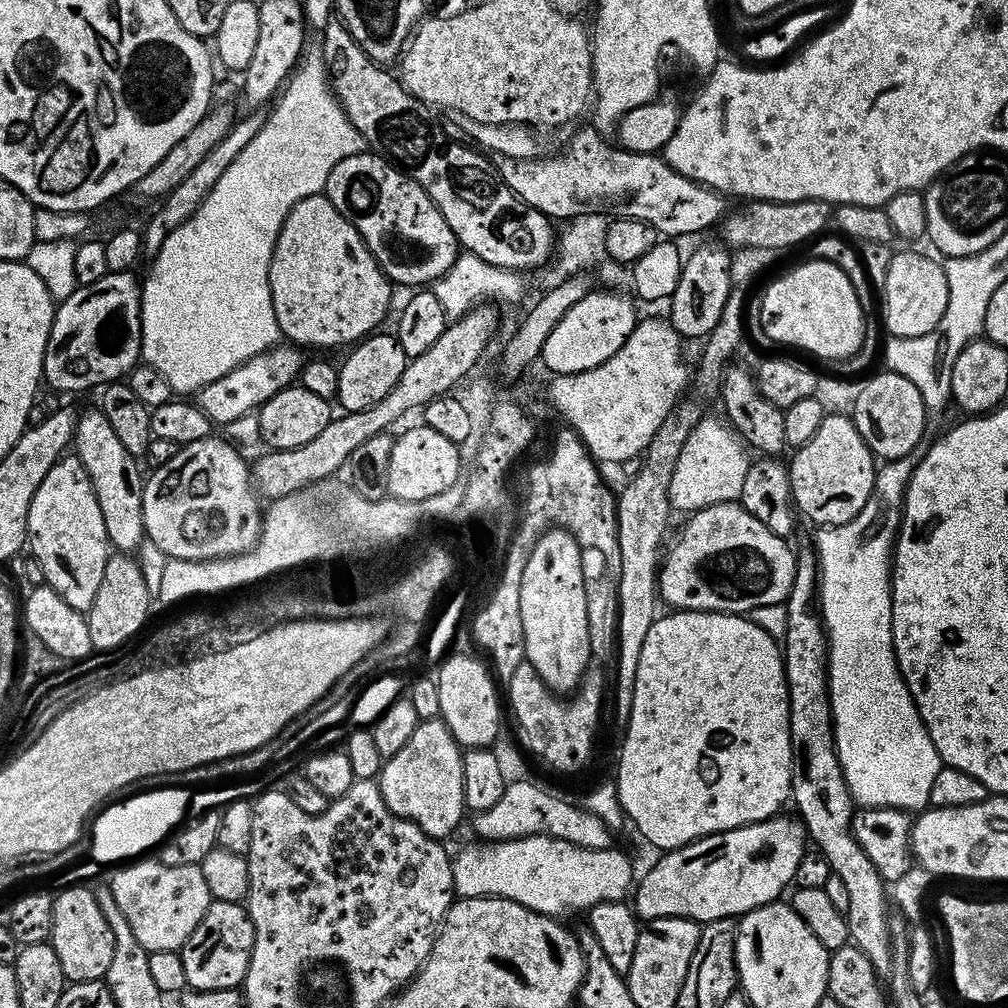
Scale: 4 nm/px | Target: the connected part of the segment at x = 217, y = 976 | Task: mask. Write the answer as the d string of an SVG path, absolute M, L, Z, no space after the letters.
M213 900L212 905L202 914L202 922L198 922L194 934L186 938L180 948L182 966L186 969L186 982L188 988L198 992L210 990L226 990L227 988L240 988L246 978L246 970L250 966L250 954L254 950L254 922L250 922L250 914L243 903L222 902Z

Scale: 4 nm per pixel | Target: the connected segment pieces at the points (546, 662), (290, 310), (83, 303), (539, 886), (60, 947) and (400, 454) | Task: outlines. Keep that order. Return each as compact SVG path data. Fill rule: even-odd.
M553 526L541 533L529 562L520 575L518 606L524 635L524 658L548 689L557 694L572 694L579 689L587 664L593 659L587 622L587 598L584 589L581 547L575 537L562 527Z
M323 194L302 198L302 202L295 204L290 214L286 214L286 222L282 222L282 230L272 251L268 281L281 337L305 349L336 348L339 344L352 346L375 333L392 304L394 291L392 281L370 254L358 230L354 230L352 223Z
M109 272L102 278L98 278L98 282L90 282L89 284L81 284L74 290L74 294L70 294L70 298L59 301L55 305L52 314L52 325L50 326L50 338L46 346L46 354L44 355L44 379L43 383L48 384L56 392L84 392L87 388L99 389L101 386L107 385L109 382L119 381L121 378L127 377L128 373L141 363L142 353L140 351L140 290L142 287L139 279L135 280L132 272Z
M553 836L475 842L452 856L454 892L462 896L501 896L553 918L571 908L587 910L602 902L624 902L634 888L632 860L616 846L590 850Z
M91 887L64 888L53 895L52 905L50 942L54 946L54 954L58 954L65 981L77 984L103 980L114 959L114 930L110 930L110 922L106 922L106 914L102 914L98 906L95 891Z
M423 426L406 429L392 442L387 495L402 500L416 500L450 490L450 486L461 479L460 452L457 444L450 442L450 438L445 438L443 434L438 434L438 430Z

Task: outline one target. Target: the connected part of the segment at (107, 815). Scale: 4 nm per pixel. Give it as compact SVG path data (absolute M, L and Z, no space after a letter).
M152 788L147 791L140 792L137 796L122 801L121 804L109 803L95 817L96 825L94 825L95 820L91 825L91 828L93 827L92 856L98 863L115 865L117 862L124 862L129 858L139 857L141 854L147 853L144 852L147 848L155 849L181 823L179 820L183 818L184 811L188 808L189 789L160 790Z

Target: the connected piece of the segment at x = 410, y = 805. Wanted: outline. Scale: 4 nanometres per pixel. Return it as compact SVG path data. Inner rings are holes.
M421 720L414 734L410 734L410 742L398 754L387 757L380 770L378 783L386 806L390 806L394 815L417 824L427 836L450 835L466 816L462 794L463 757L461 745L456 743L443 720Z

